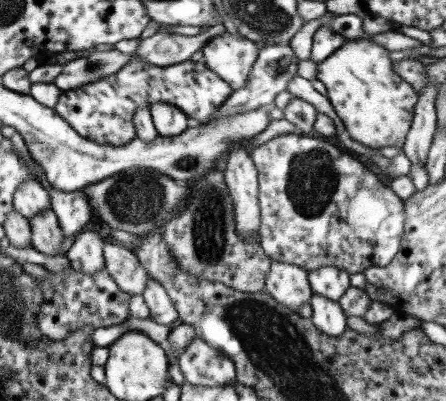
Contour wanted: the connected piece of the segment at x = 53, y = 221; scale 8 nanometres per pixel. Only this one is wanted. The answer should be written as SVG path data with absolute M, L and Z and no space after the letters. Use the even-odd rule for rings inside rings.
M47 209L47 211L43 211L41 215L37 215L29 221L32 232L30 238L32 248L37 252L47 254L47 256L61 254L57 251L61 248L61 244L65 242L66 236L59 226L59 221L53 210Z

